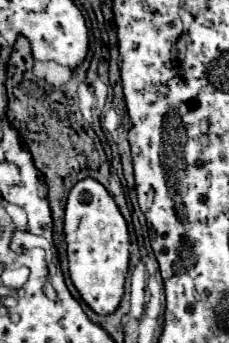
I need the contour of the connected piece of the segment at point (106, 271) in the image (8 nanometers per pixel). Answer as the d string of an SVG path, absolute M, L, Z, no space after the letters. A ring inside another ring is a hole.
M82 179L72 187L66 201L64 235L70 279L82 301L100 315L116 311L124 293L130 235L122 213L104 185L94 179Z

